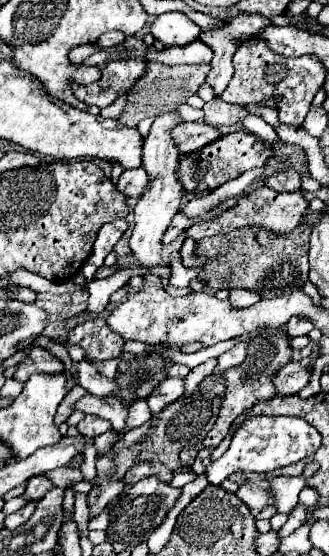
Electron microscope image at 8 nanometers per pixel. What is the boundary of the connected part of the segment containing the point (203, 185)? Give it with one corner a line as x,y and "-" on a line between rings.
232,132
232,134
220,136
218,140
210,142
208,146
200,148
196,152
184,154
180,158
176,174
180,176
180,184
186,194
202,194
204,190
214,190
214,188
222,186
224,182
238,178
242,172
246,172
250,168
258,168
258,166
266,164
266,160
270,156
274,156
274,150
266,148
258,136
254,136
250,132

